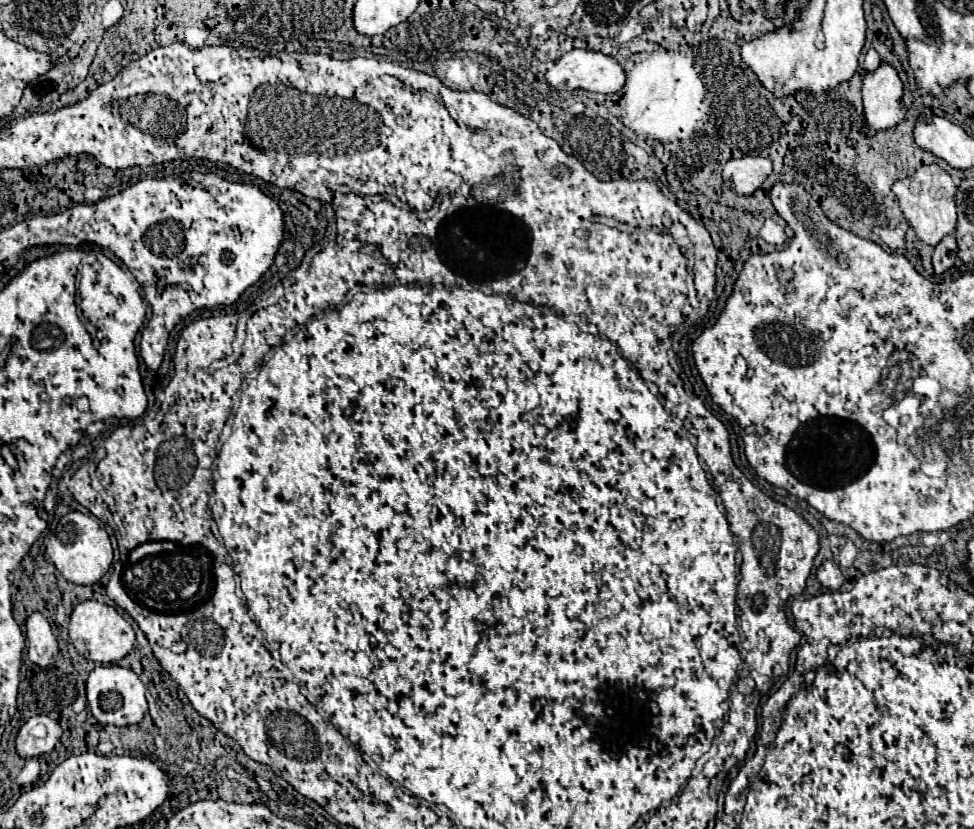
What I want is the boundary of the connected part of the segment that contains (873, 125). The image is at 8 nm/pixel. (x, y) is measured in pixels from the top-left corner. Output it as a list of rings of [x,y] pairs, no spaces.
[[[881,65],[863,79],[863,135],[871,137],[879,131],[899,125],[905,117],[901,103],[903,83],[891,65]]]

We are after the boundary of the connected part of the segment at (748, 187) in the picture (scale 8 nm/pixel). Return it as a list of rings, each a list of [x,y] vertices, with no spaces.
[[[741,157],[731,159],[723,167],[723,181],[737,193],[737,195],[753,195],[763,181],[771,175],[773,165],[765,157]]]

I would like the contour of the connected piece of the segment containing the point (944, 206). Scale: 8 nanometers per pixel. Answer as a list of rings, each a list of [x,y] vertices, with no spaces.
[[[925,165],[921,167],[913,177],[901,179],[893,185],[893,193],[899,199],[901,211],[905,219],[909,221],[911,229],[917,233],[917,237],[935,247],[945,235],[955,233],[957,227],[957,207],[955,207],[955,193],[957,187],[947,171],[943,171],[939,165]]]

